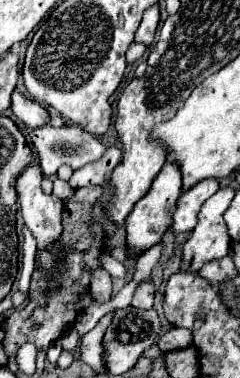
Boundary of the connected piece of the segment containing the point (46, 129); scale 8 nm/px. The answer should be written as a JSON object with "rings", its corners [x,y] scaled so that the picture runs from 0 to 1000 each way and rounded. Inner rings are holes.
{"rings":[[[183,331],[167,341],[117,347],[158,399],[167,447],[192,468],[217,468],[250,437],[333,447],[375,426],[408,426],[442,399],[408,362],[358,352],[317,331],[275,331],[258,341]]]}

